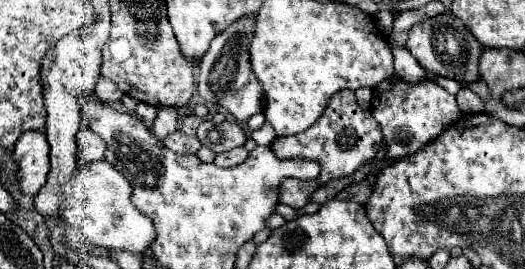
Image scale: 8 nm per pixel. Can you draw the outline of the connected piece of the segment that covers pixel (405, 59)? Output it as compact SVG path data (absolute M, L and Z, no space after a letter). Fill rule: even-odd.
M389 39L389 45L395 59L395 73L399 73L403 81L417 81L419 77L425 77L425 69L415 61L415 57L411 57L411 53L405 47L395 45L391 39Z

